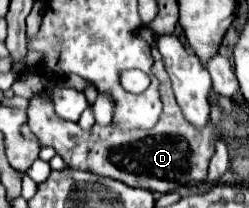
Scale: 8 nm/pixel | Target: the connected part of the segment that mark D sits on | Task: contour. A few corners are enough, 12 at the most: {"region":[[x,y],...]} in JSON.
{"region":[[163,62],[155,128],[81,130],[47,92],[27,124],[69,168],[151,192],[207,176],[213,124],[177,108]]}

